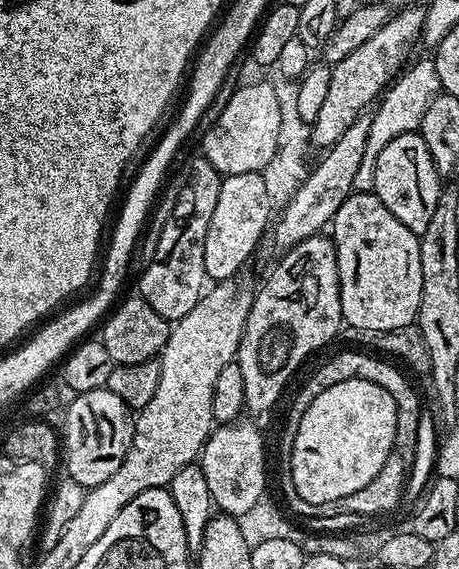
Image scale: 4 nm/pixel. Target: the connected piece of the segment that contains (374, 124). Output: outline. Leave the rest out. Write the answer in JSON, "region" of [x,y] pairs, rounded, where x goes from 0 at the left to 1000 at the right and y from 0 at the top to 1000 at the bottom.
{"region":[[[937,100],[915,105],[913,111],[895,109],[841,155],[813,190],[815,202],[804,204],[802,248],[793,262],[793,283],[784,283],[784,299],[776,302],[771,313],[773,337],[813,337],[819,283],[828,276],[828,262],[837,262],[837,255],[845,255],[845,248],[863,248],[863,241],[871,241],[880,234],[908,232],[915,213],[924,213],[924,199],[932,199],[932,185],[941,185],[941,178],[961,160],[959,135],[950,135],[950,114],[943,102]]]}

